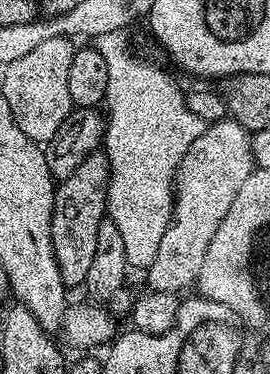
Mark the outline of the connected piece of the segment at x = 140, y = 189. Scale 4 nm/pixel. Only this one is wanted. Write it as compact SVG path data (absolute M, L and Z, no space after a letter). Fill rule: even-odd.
M120 30L96 38L96 49L108 63L108 92L104 103L104 153L110 165L110 183L106 212L109 221L114 222L116 228L120 228L127 267L150 268L159 261L156 252L160 248L160 240L164 237L174 211L174 179L178 165L184 160L188 148L192 148L192 140L204 133L207 123L202 122L200 116L192 116L183 87L180 88L174 83L172 75L165 74L148 59L130 54L128 35L126 30Z

